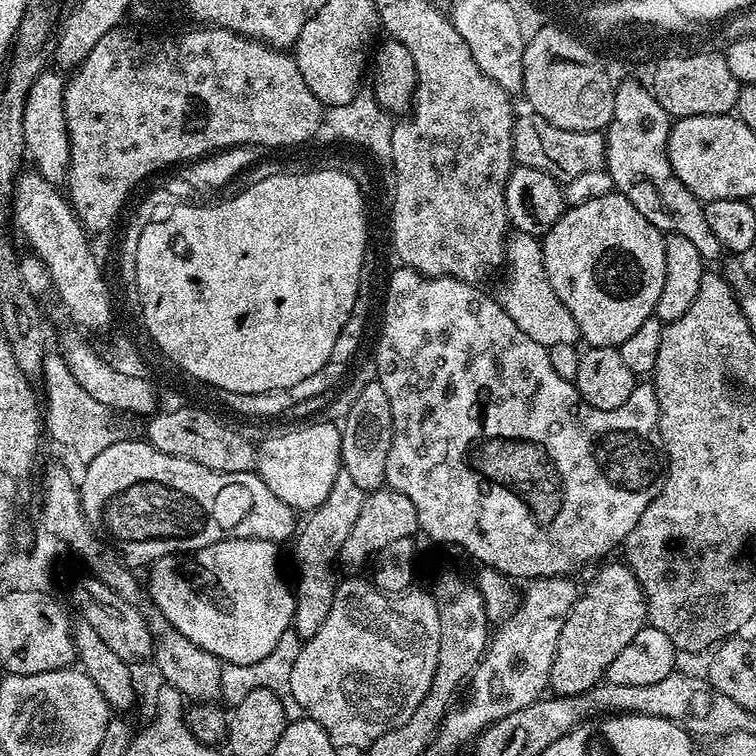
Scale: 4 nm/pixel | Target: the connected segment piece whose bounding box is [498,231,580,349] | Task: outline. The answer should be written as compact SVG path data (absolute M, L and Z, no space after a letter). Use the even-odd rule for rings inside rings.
M513 231L506 241L507 268L508 277L504 280L504 289L498 293L498 299L506 314L518 322L518 330L523 330L534 338L534 342L547 349L576 344L580 340L578 322L574 322L570 310L562 306L562 298L554 294L554 286L550 286L550 278L546 278L543 243L530 234Z

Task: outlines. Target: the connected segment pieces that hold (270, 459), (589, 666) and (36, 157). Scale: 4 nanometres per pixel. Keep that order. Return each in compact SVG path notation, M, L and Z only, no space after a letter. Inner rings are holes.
M316 422L281 436L268 434L256 444L256 475L270 486L274 498L282 498L286 506L300 514L326 502L326 494L330 494L330 486L341 470L340 428L335 423Z
M619 563L599 565L601 568L593 574L592 581L585 588L583 585L577 595L566 622L562 622L548 679L557 696L577 696L601 683L607 677L610 662L646 626L648 603L644 591L627 563Z
M45 70L34 78L34 86L30 86L30 94L26 98L26 110L22 118L24 143L30 164L35 171L42 174L42 178L53 182L60 182L68 175L70 162L70 138L66 126L64 113L65 77L59 71Z

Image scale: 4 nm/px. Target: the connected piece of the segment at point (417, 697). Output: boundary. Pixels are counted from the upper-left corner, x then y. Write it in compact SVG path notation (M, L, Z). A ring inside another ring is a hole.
M341 579L336 585L330 614L326 614L326 622L322 622L322 630L318 630L314 638L303 641L290 672L292 697L307 719L318 722L318 726L326 730L337 750L368 749L376 738L405 724L418 702L426 698L438 662L440 623L435 595L431 591L419 592L418 588L413 586L406 592L388 596L367 579Z

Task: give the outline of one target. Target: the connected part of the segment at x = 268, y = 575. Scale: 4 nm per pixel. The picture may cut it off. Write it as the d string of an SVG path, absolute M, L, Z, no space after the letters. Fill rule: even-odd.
M229 538L222 542L214 542L197 552L164 556L151 565L149 572L152 573L149 574L148 580L146 576L146 591L152 598L152 604L158 606L158 610L162 610L162 614L166 614L166 622L170 622L170 626L174 626L174 630L178 630L178 634L186 634L186 638L190 638L190 642L194 642L194 646L202 646L202 650L210 650L210 654L214 654L226 664L253 664L266 658L266 654L270 654L270 650L274 650L274 646L278 646L278 638L282 638L282 634L286 634L291 629L294 618L296 598L289 581L287 584L283 574L280 573L280 552L276 548L279 547L271 540Z

